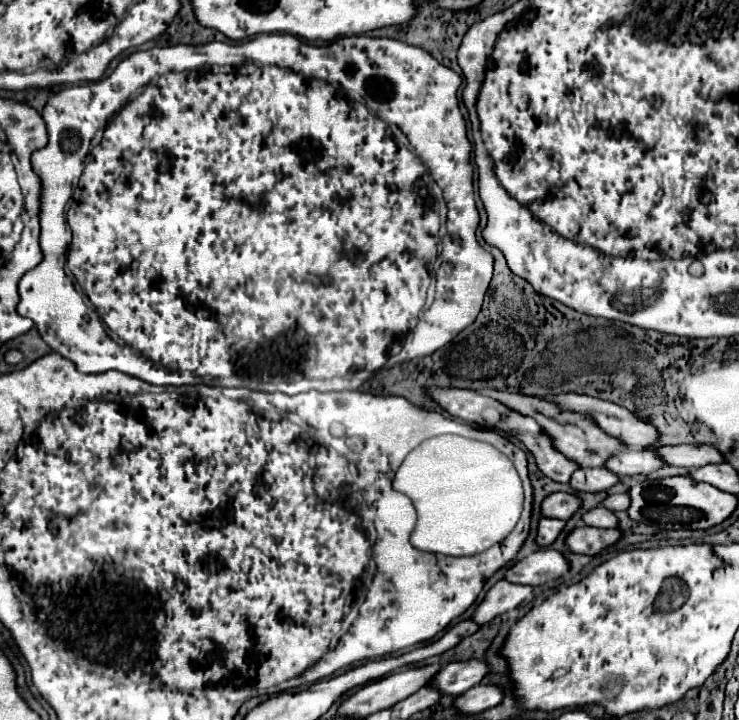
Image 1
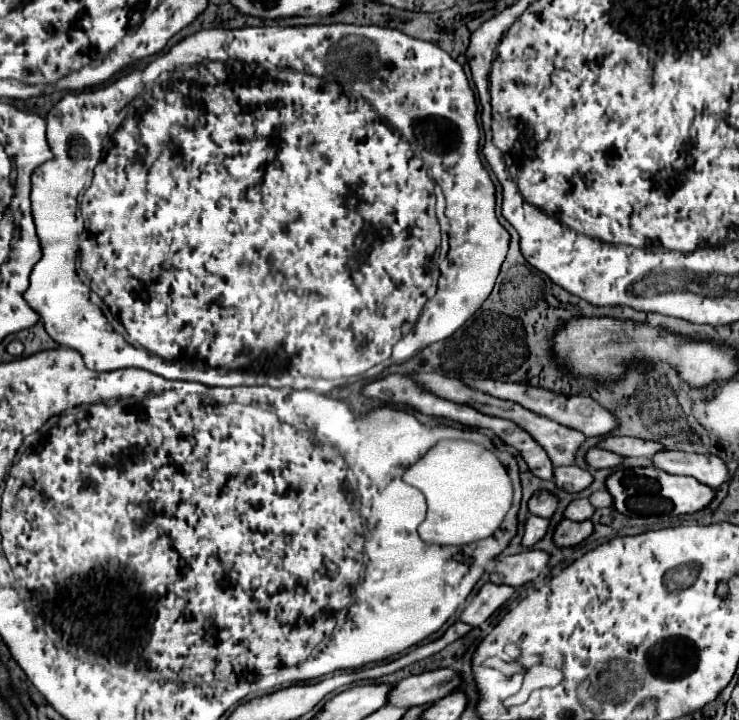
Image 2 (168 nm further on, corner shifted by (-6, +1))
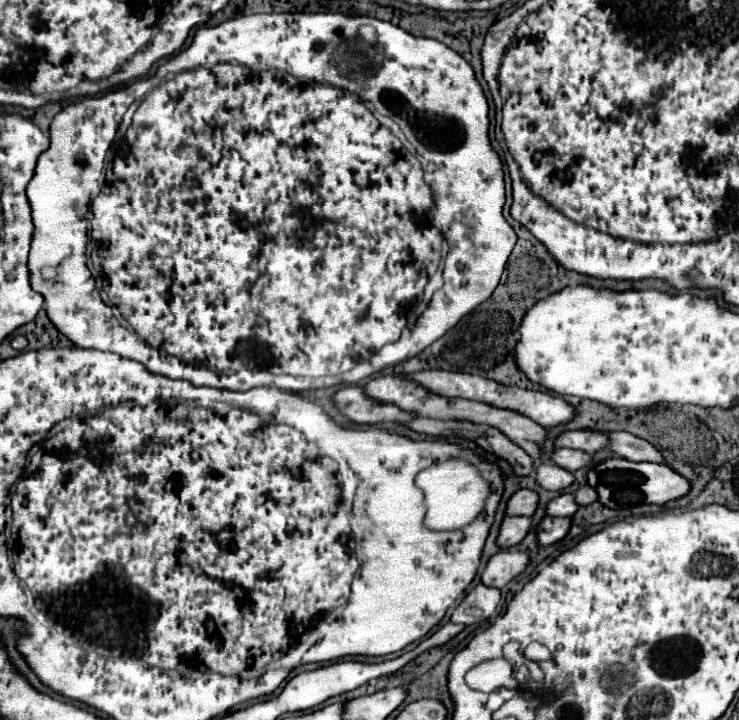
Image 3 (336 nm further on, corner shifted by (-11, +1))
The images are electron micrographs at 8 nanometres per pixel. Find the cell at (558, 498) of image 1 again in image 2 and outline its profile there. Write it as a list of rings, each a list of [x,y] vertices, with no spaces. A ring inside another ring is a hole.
[[[538,491],[538,493],[528,501],[528,509],[530,509],[532,515],[550,519],[550,517],[556,513],[556,509],[558,509],[558,499],[556,499],[550,491]]]

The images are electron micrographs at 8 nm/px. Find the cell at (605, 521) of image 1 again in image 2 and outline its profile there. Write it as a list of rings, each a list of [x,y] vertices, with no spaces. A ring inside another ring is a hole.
[[[576,499],[568,505],[568,509],[564,511],[564,517],[572,519],[572,521],[586,521],[586,519],[592,519],[594,511],[596,509],[590,505],[588,499]]]

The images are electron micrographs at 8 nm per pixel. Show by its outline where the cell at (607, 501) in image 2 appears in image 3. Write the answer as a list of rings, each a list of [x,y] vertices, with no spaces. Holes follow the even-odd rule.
[[[583,485],[583,487],[579,487],[577,491],[575,491],[575,501],[577,501],[577,505],[589,505],[589,503],[593,503],[597,499],[597,493],[595,493],[595,489],[591,489],[589,485]]]

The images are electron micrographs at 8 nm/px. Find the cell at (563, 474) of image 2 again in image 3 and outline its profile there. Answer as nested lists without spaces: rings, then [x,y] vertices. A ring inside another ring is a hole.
[[[543,463],[537,467],[535,471],[535,481],[539,487],[547,489],[547,491],[563,491],[565,487],[569,487],[573,483],[573,473],[551,465],[551,463]]]

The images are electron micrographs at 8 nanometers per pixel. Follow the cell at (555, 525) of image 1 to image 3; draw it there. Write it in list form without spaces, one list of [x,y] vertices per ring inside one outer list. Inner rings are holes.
[[[505,517],[497,535],[497,547],[509,549],[515,547],[529,531],[531,519],[529,517]]]

